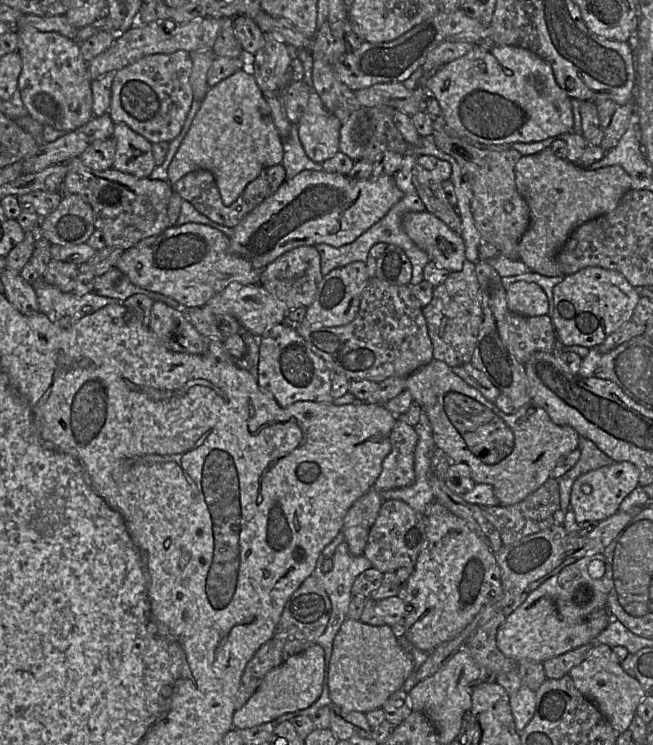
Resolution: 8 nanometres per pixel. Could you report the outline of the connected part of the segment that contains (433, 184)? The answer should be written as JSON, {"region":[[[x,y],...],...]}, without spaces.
{"region":[[[416,164],[412,169],[412,183],[428,212],[438,217],[456,234],[462,234],[459,214],[452,207],[443,190],[442,181],[429,170]]]}

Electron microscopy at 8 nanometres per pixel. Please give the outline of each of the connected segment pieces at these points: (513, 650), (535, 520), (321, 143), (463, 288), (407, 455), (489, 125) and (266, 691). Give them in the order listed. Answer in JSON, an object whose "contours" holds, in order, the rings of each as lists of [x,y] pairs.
{"contours":[[[[603,553],[589,554],[578,559],[529,593],[526,600],[506,617],[496,634],[498,649],[506,657],[517,662],[532,660],[543,663],[550,658],[596,642],[598,635],[613,619],[607,608],[610,590],[611,579],[607,576]]],[[[549,477],[536,491],[514,505],[480,506],[485,517],[499,531],[504,545],[511,545],[525,536],[542,531],[554,524],[563,524],[558,480]]],[[[312,91],[307,108],[297,124],[300,142],[312,161],[322,164],[340,151],[341,124],[325,108],[319,95]]],[[[466,259],[460,271],[450,272],[442,284],[434,287],[432,295],[430,303],[422,308],[422,312],[432,342],[433,358],[445,362],[450,368],[470,363],[482,322],[475,263]]],[[[397,416],[390,434],[391,450],[372,488],[382,492],[403,488],[415,481],[414,453],[418,442],[415,428]]],[[[475,45],[464,56],[427,75],[421,86],[437,99],[453,130],[478,142],[539,142],[571,133],[574,126],[571,98],[556,83],[551,66],[521,47]]],[[[315,643],[303,652],[290,656],[263,678],[255,693],[233,714],[233,727],[251,728],[271,722],[283,714],[302,710],[313,704],[321,695],[325,669],[324,650]]]]}

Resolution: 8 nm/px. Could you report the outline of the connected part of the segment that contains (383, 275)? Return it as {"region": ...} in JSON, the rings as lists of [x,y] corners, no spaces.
{"region":[[[388,245],[376,263],[376,277],[380,280],[397,286],[410,285],[412,265],[400,247]]]}

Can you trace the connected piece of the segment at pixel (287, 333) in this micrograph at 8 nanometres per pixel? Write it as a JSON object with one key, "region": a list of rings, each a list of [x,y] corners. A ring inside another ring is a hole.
{"region":[[[287,321],[272,327],[259,338],[259,386],[269,391],[277,403],[285,408],[298,401],[333,403],[332,370],[316,355]]]}

